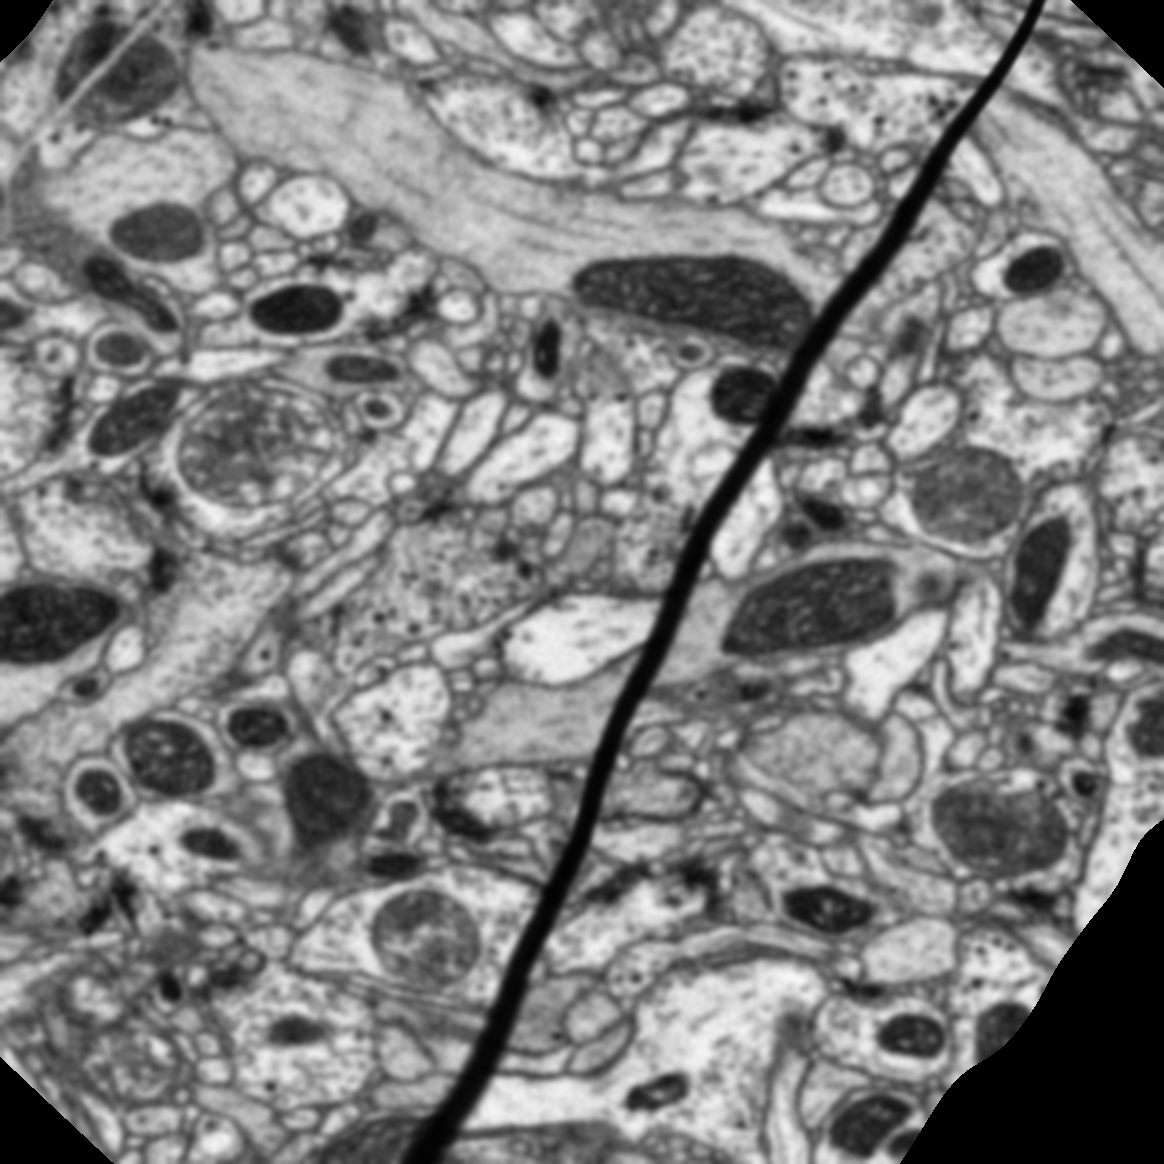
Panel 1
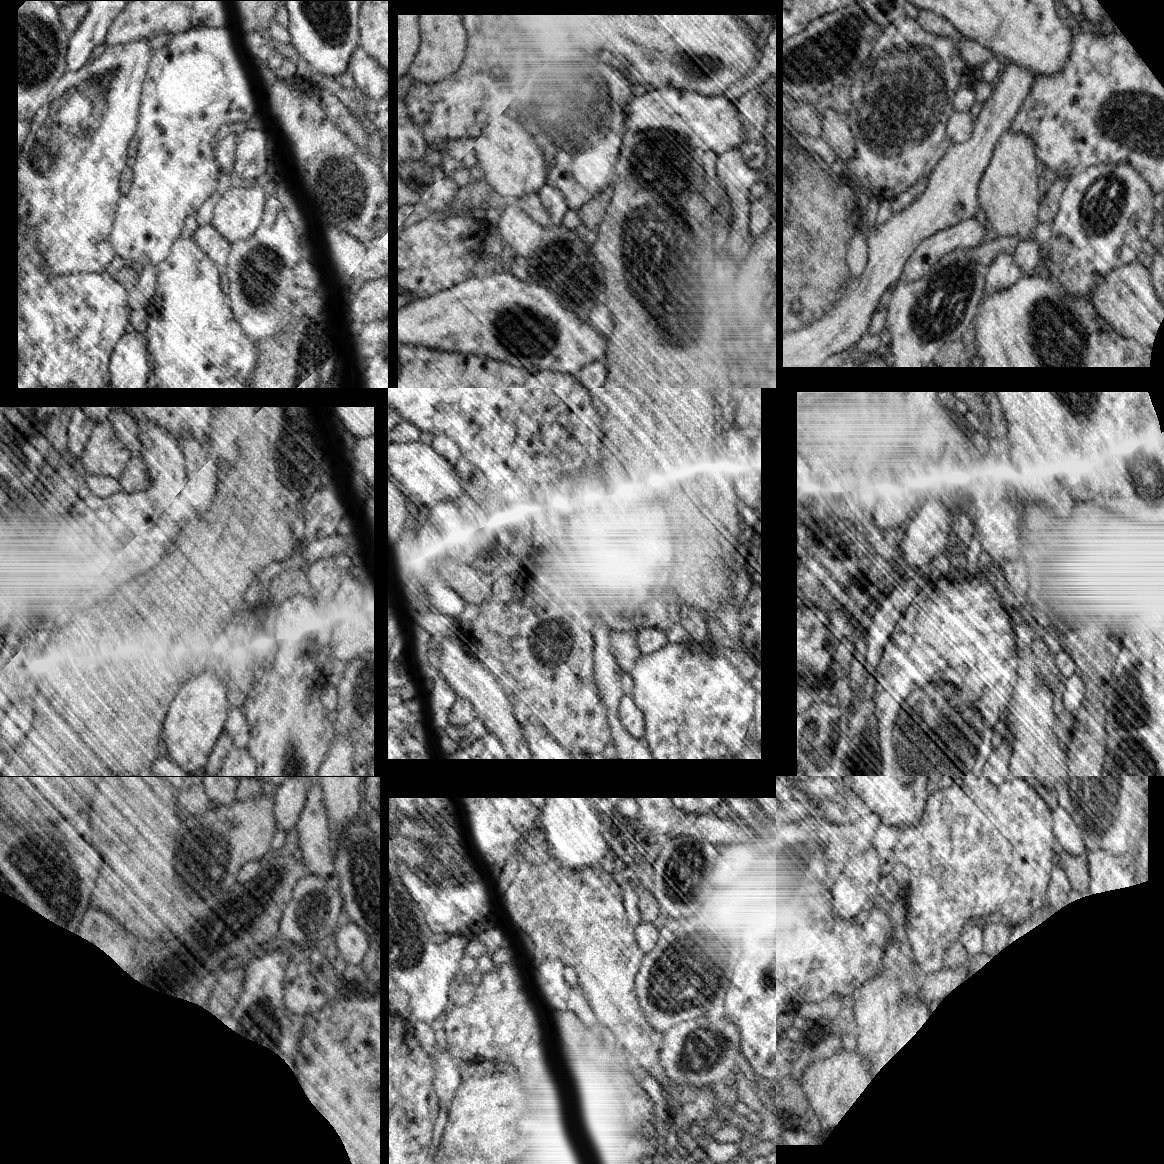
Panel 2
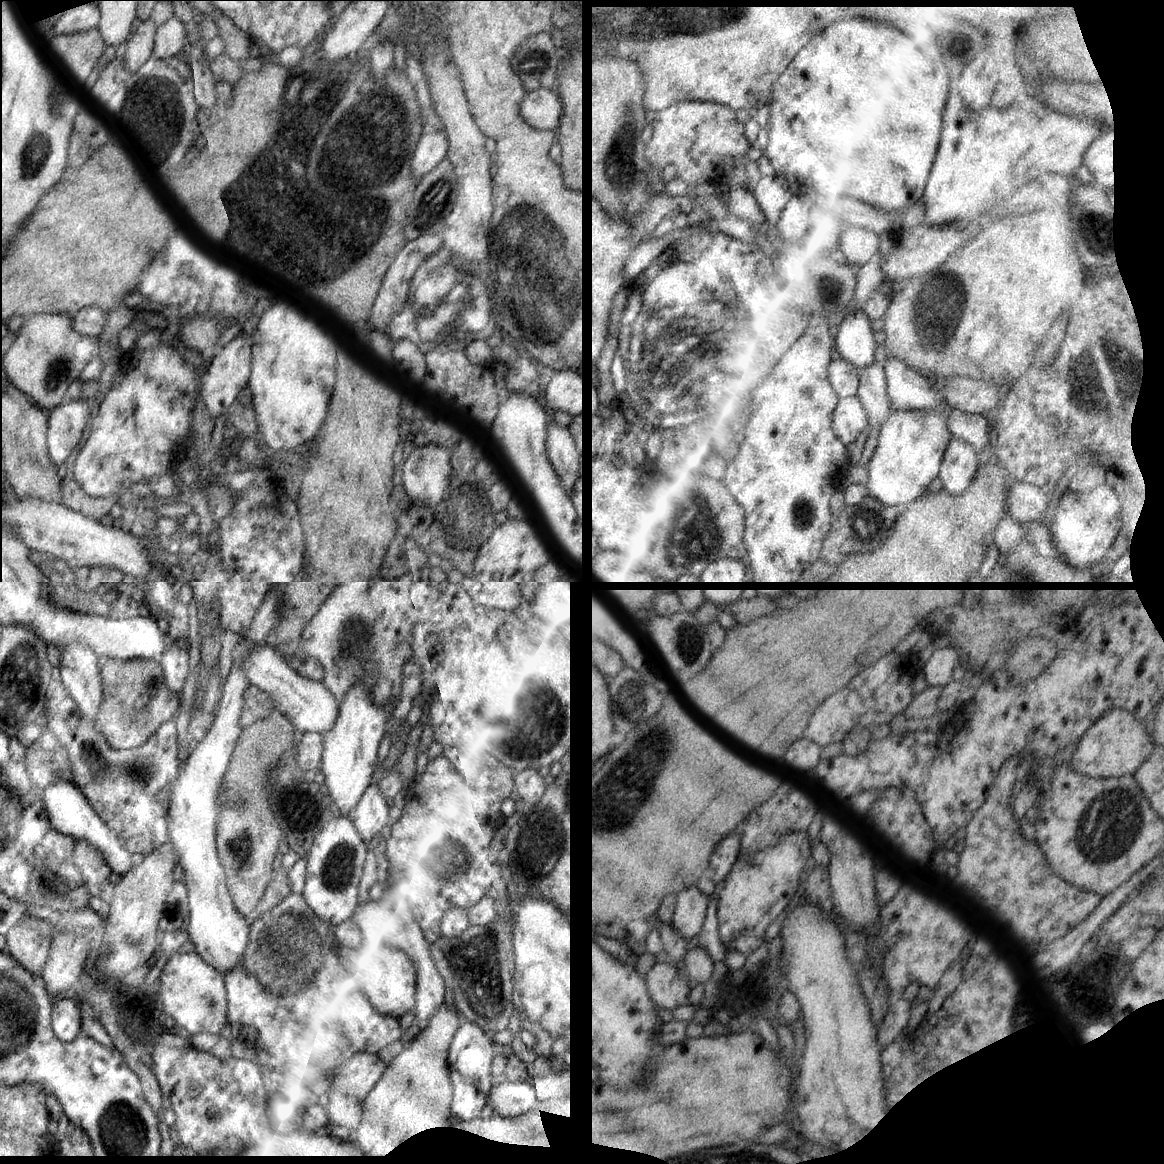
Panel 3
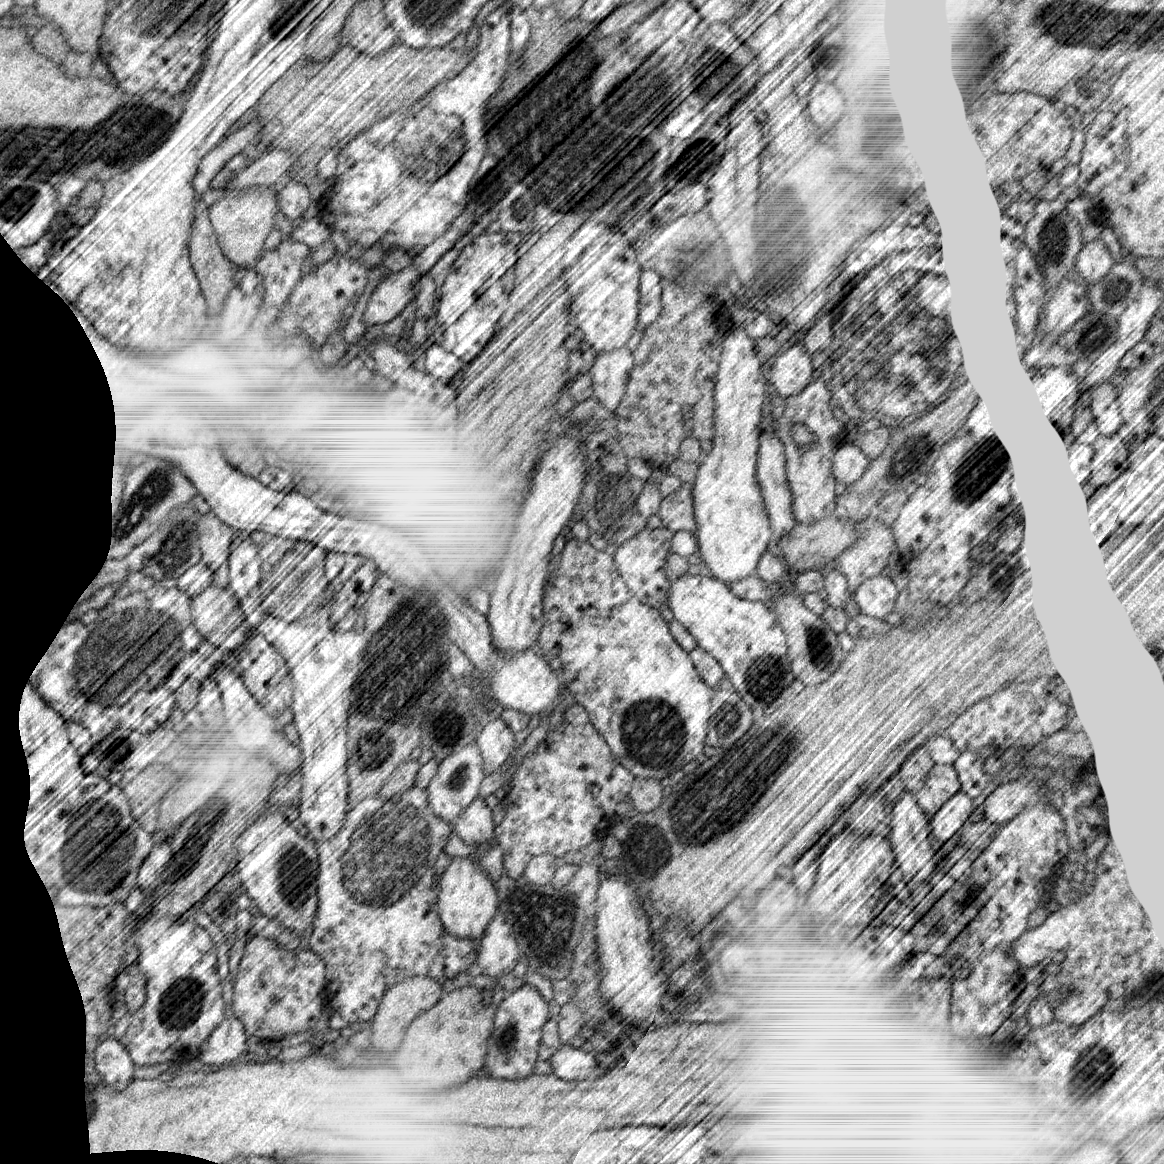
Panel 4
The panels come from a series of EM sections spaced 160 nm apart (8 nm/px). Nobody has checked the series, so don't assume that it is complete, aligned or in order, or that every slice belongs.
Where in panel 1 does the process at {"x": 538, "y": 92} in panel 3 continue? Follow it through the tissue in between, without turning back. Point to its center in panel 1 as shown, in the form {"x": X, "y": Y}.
{"x": 123, "y": 652}

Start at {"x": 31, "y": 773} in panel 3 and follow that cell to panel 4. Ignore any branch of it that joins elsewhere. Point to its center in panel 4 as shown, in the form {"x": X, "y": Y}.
{"x": 217, "y": 614}

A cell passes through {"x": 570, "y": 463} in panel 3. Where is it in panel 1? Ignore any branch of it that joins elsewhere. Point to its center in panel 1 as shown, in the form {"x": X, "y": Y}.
{"x": 476, "y": 428}

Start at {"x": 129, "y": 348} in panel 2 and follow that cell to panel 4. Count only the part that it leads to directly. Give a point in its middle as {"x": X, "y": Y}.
{"x": 953, "y": 816}

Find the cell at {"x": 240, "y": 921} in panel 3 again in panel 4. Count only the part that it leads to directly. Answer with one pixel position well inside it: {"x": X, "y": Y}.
{"x": 323, "y": 665}

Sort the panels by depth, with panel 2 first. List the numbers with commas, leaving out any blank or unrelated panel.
2, 1, 4, 3

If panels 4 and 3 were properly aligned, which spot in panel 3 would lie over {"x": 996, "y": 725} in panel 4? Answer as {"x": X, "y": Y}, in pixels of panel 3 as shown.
{"x": 848, "y": 720}

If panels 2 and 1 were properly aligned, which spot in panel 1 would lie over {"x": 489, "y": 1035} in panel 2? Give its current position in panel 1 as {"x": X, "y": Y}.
{"x": 43, "y": 522}

